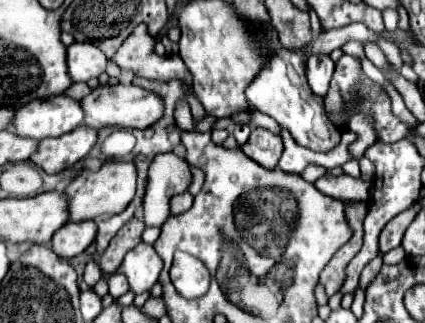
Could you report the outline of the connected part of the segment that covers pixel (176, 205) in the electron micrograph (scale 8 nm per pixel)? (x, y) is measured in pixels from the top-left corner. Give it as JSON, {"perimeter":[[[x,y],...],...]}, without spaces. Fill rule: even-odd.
{"perimeter":[[[189,191],[175,195],[175,197],[171,199],[171,213],[173,213],[173,215],[183,213],[183,211],[187,211],[187,209],[191,207],[191,203],[193,203],[193,195],[191,195]]]}

